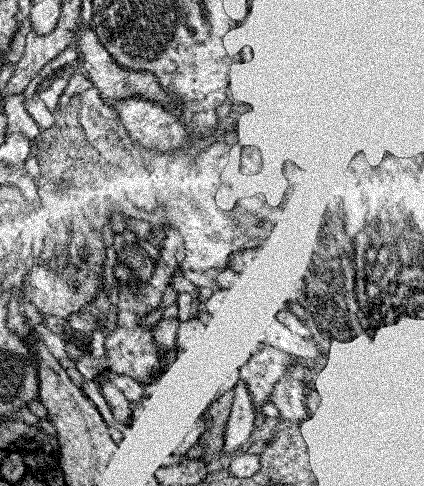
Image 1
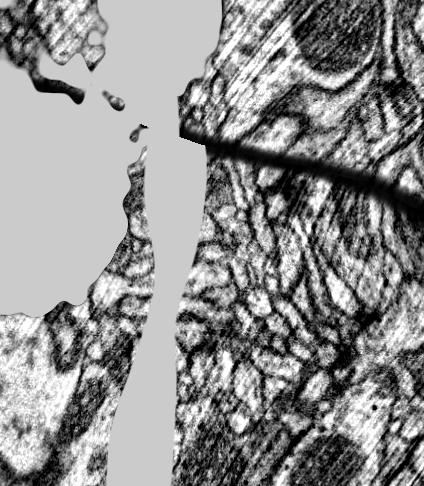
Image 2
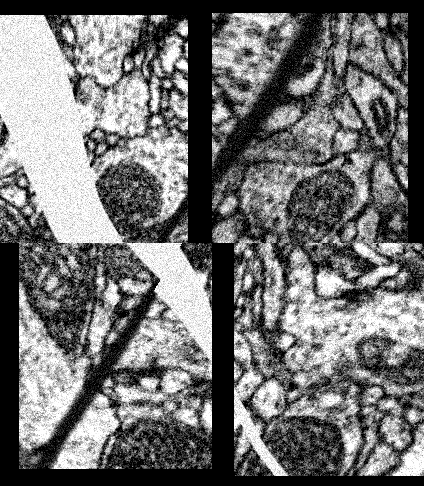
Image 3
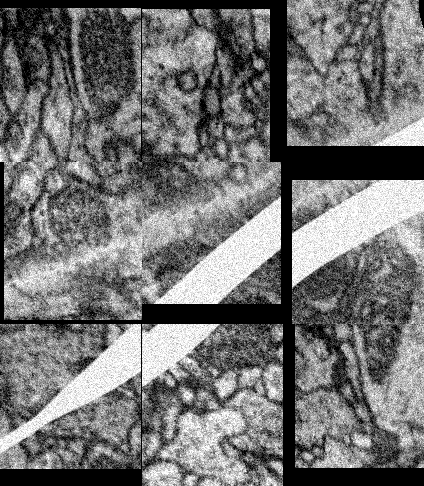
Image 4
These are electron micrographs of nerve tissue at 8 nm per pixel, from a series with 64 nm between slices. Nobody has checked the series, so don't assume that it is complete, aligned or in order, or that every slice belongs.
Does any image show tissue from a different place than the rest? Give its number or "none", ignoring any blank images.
none

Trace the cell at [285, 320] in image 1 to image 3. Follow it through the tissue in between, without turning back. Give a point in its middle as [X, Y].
[129, 302]

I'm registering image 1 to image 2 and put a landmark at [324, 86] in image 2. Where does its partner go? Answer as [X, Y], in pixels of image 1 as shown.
[130, 76]

